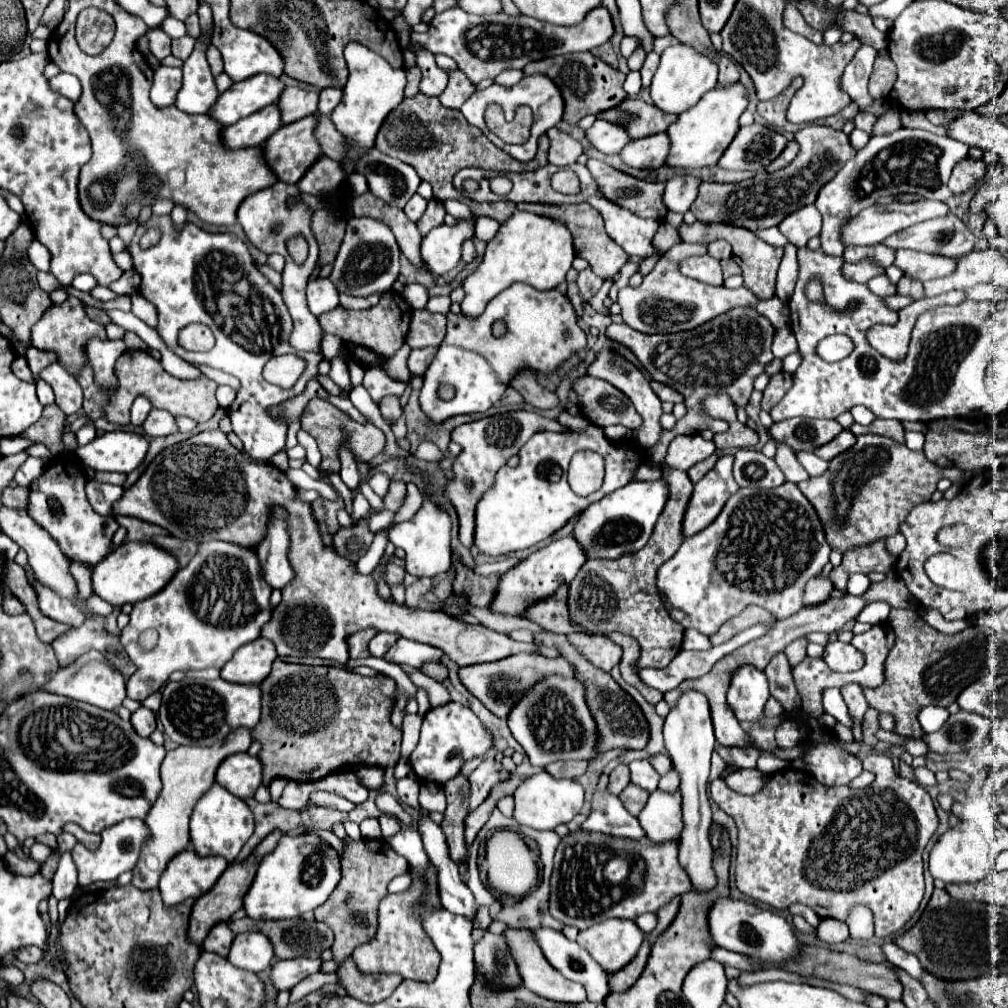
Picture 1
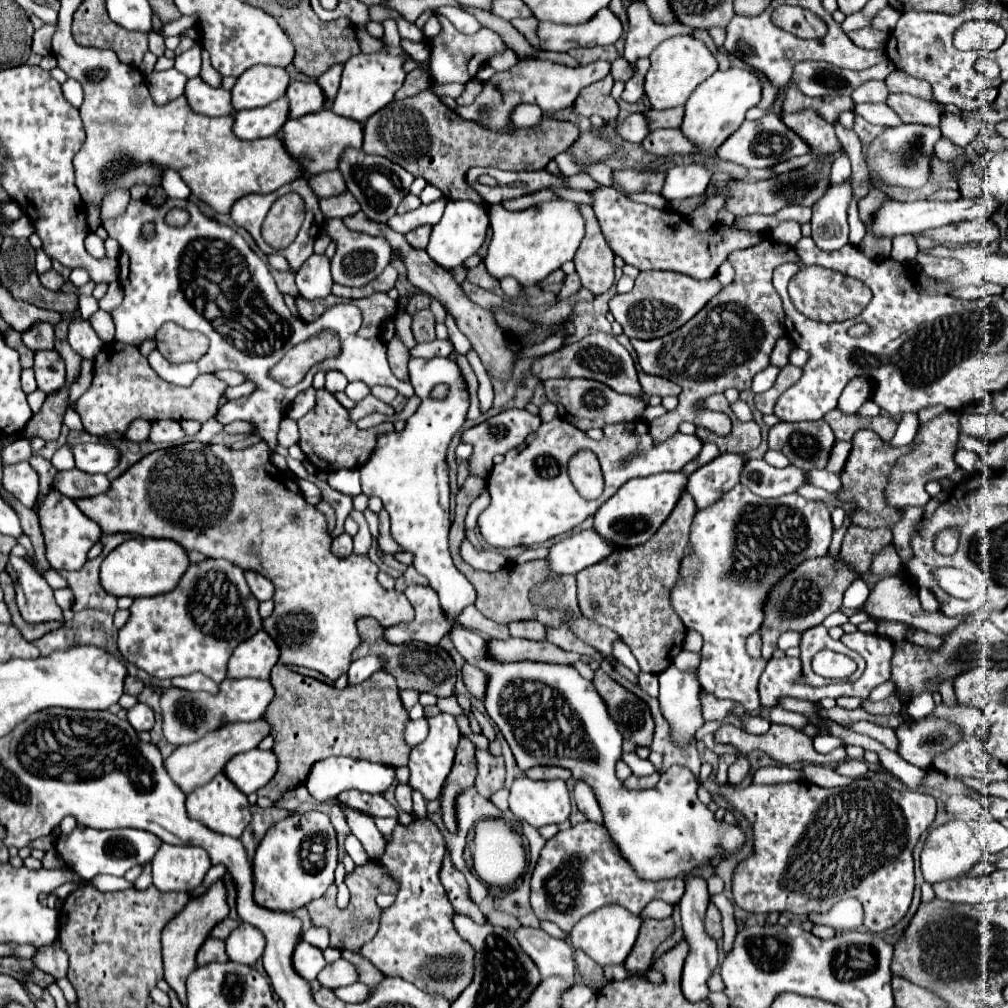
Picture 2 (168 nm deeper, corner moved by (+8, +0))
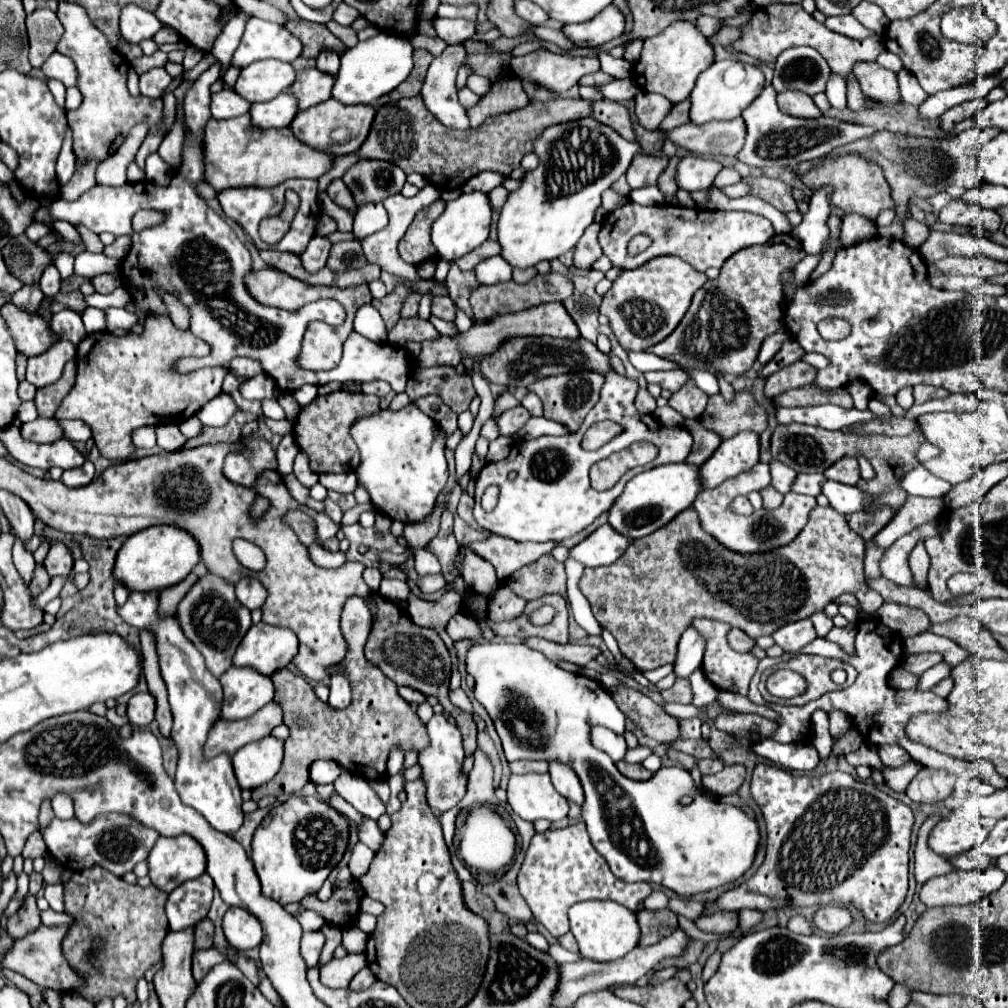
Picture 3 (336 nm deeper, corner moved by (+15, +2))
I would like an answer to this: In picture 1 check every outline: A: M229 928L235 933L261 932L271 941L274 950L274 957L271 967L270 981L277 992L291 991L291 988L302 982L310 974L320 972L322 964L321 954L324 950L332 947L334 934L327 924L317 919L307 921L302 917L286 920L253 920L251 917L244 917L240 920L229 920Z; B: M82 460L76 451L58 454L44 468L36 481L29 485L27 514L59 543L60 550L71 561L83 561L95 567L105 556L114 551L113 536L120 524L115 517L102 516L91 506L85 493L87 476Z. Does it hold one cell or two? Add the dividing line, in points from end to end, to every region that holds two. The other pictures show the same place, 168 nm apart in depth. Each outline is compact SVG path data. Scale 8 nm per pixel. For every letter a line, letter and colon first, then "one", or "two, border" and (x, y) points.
A: two, border (275, 959), (300, 956), (320, 959)
B: one

